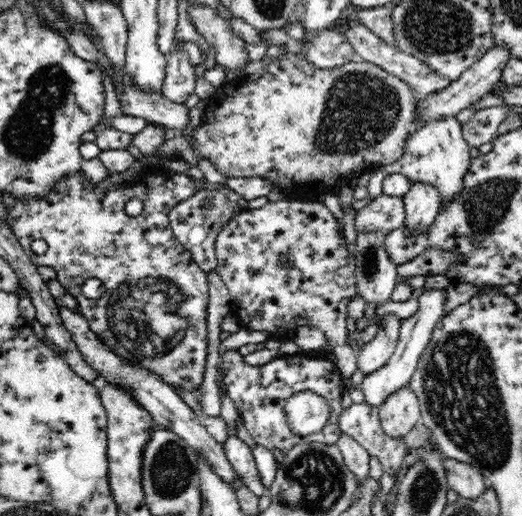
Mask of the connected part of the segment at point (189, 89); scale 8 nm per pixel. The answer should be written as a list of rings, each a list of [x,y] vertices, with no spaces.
[[[174,38],[172,50],[165,55],[167,66],[161,92],[168,100],[185,105],[186,100],[194,94],[196,74],[190,64],[188,51],[182,49],[182,44],[178,46],[177,42]]]

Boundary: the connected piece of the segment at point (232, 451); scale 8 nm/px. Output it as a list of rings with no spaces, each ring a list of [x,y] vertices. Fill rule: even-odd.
[[[236,435],[228,436],[226,442],[223,442],[223,449],[230,465],[238,473],[241,484],[256,496],[262,496],[266,488],[258,476],[253,450]]]

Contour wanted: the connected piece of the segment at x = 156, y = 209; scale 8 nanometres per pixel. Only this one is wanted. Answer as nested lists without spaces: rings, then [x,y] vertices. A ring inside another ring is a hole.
[[[79,169],[65,177],[50,195],[42,199],[16,199],[2,193],[9,211],[10,229],[34,265],[50,266],[56,270],[57,279],[65,291],[76,298],[78,310],[88,320],[89,328],[112,351],[122,354],[130,363],[150,369],[172,388],[200,390],[208,348],[208,277],[178,241],[169,222],[170,212],[200,190],[195,180],[170,169],[144,169],[139,175],[132,181],[115,186],[110,182],[110,176],[100,182],[86,181]],[[133,198],[142,200],[144,204],[143,212],[136,218],[127,216],[125,211],[126,204]],[[35,240],[46,242],[48,251],[45,254],[38,256],[32,252]],[[88,278],[98,278],[106,288],[98,299],[82,295],[80,286]]]

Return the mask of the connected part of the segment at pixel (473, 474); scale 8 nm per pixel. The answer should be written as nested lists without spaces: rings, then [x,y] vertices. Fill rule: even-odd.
[[[444,457],[442,464],[446,471],[448,486],[455,490],[458,496],[473,499],[480,496],[488,487],[481,471],[471,464],[447,457]]]

